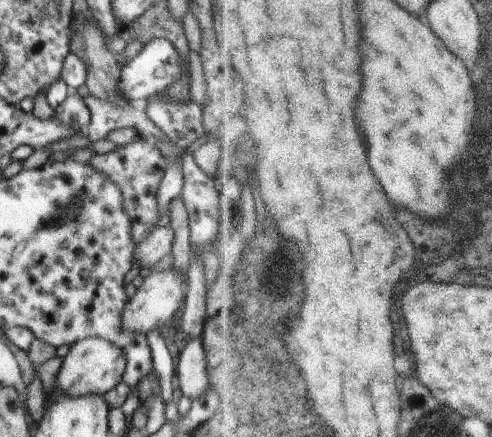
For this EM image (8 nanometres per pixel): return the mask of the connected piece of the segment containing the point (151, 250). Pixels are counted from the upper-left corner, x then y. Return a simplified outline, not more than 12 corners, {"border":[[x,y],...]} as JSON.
{"border":[[156,227],[135,244],[134,263],[153,269],[171,252],[175,232]]}

